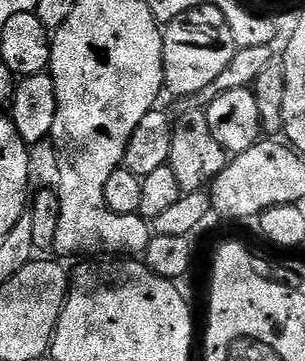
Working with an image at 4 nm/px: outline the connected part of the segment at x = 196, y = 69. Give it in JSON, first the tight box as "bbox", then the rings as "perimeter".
{"bbox":[162,17,238,97],"perimeter":[[[183,17],[165,24],[162,32],[162,60],[164,61],[164,87],[167,92],[185,97],[200,93],[212,85],[238,52],[238,46],[225,25],[209,27],[206,23],[193,23],[193,18]]]}

